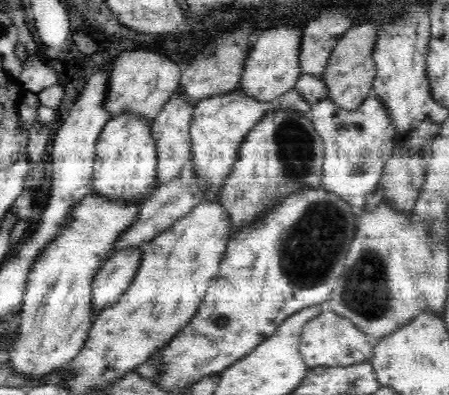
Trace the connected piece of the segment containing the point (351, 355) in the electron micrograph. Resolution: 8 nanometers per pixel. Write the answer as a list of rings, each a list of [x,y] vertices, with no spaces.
[[[330,310],[322,311],[302,329],[300,354],[308,368],[315,366],[331,368],[362,361],[373,361],[372,345],[362,330],[355,327],[349,319],[340,317]]]

